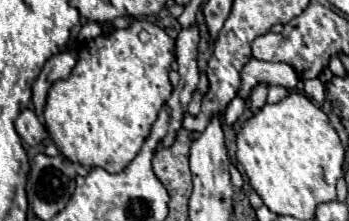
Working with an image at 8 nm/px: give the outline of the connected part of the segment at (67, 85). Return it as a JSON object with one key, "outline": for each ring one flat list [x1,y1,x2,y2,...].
{"outline":[[133,20,127,30,101,34,99,38,81,46,71,76,67,80,57,80,51,86,43,112,45,128,59,152,67,160,87,168,103,168,107,172,123,170,141,150,159,108,171,96,173,88,169,82,169,72,173,60,173,40,165,34,165,30,145,20]]}

